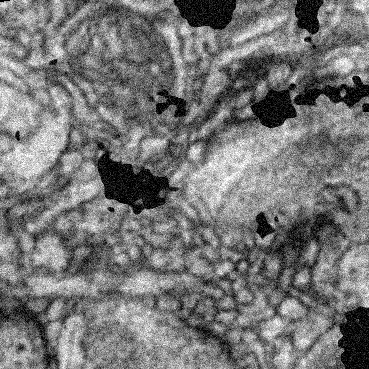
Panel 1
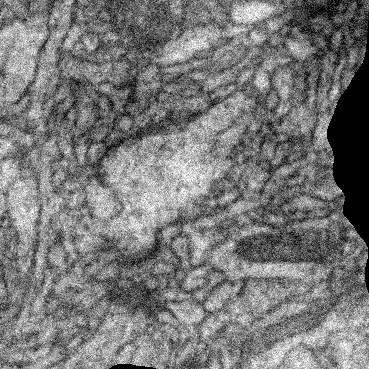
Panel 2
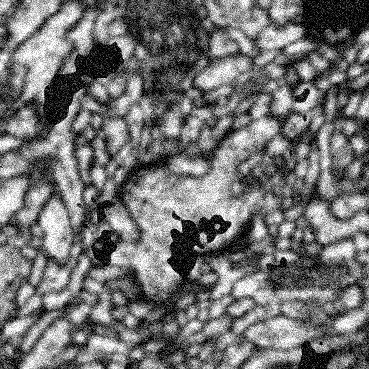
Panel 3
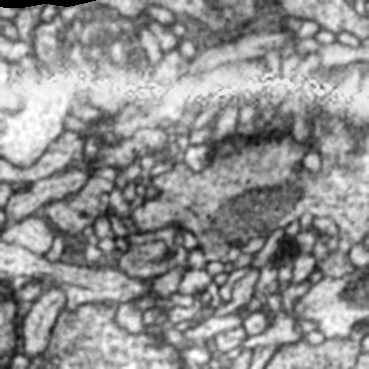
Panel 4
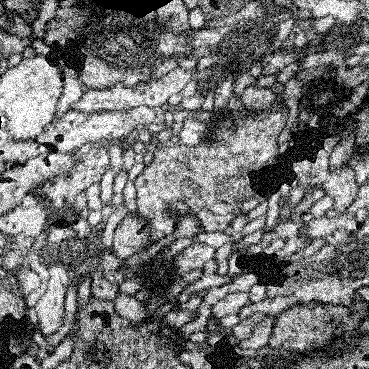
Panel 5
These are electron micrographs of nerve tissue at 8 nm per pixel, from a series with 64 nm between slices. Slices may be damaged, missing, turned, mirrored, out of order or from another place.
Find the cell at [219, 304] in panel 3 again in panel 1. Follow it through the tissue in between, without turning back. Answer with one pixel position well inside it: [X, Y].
[269, 331]

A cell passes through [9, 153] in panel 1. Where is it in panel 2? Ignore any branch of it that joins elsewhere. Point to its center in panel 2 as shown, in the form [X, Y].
[13, 52]

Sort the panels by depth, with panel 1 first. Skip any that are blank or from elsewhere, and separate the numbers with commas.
1, 4, 5, 2, 3

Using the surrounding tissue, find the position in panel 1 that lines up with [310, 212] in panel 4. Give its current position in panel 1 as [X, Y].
[325, 182]

